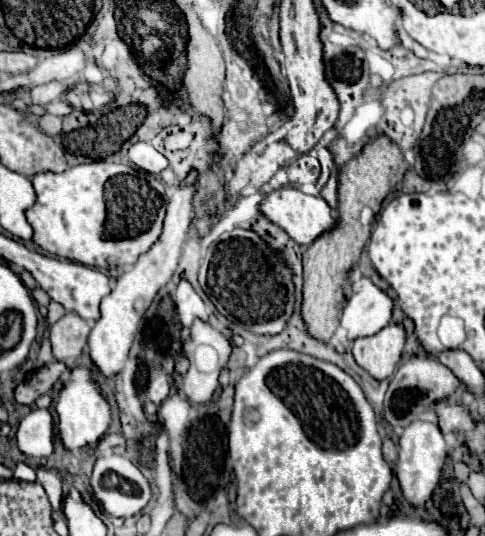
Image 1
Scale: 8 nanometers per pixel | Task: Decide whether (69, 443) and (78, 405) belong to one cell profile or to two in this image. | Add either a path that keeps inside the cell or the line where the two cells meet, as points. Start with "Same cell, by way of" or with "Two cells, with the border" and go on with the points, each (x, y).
Same cell, by way of (74, 443)

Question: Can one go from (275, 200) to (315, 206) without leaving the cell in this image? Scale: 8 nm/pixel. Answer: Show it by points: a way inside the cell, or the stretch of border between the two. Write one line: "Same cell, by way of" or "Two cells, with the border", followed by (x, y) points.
Same cell, by way of (287, 206), (313, 207)

